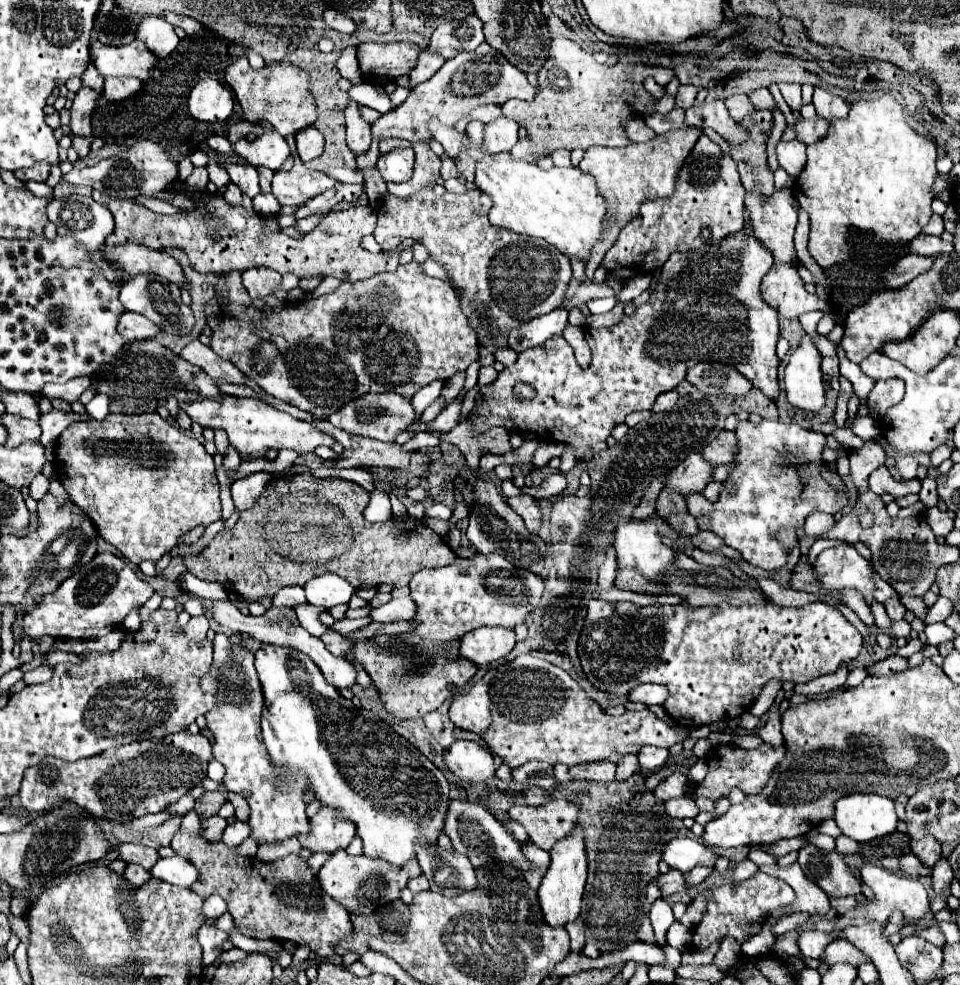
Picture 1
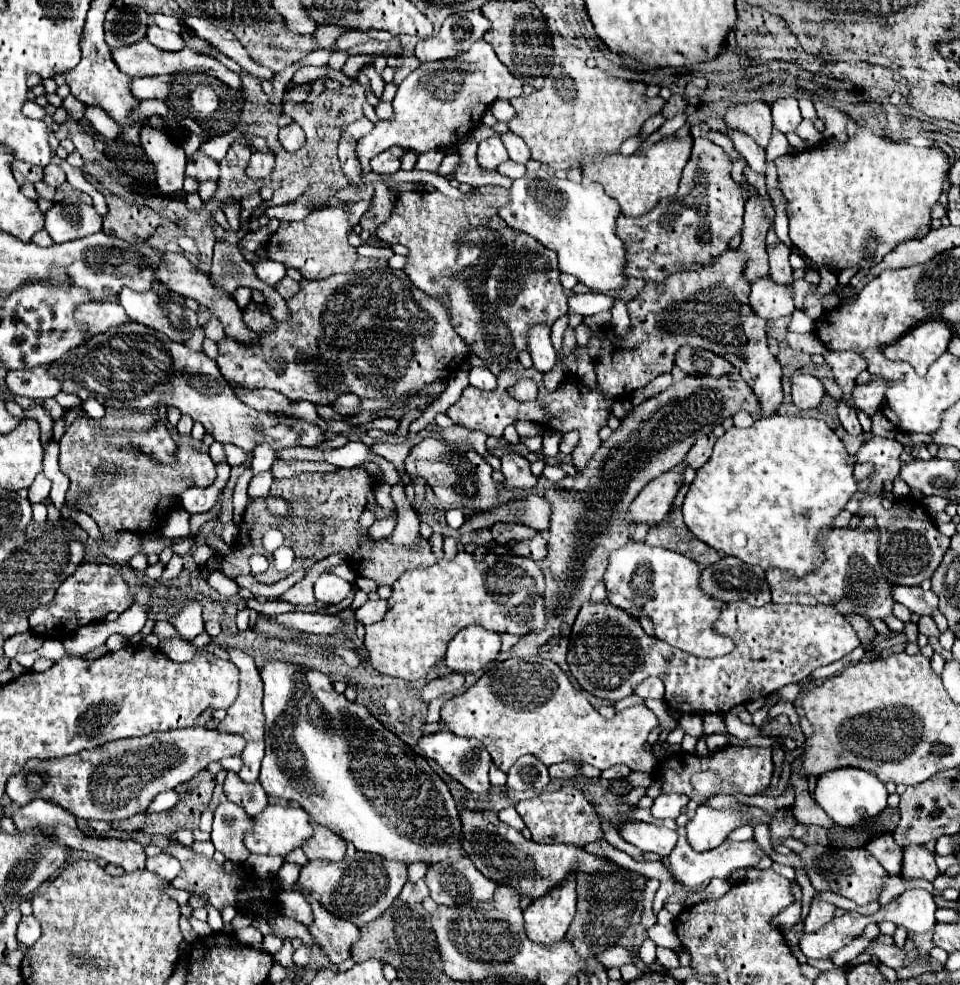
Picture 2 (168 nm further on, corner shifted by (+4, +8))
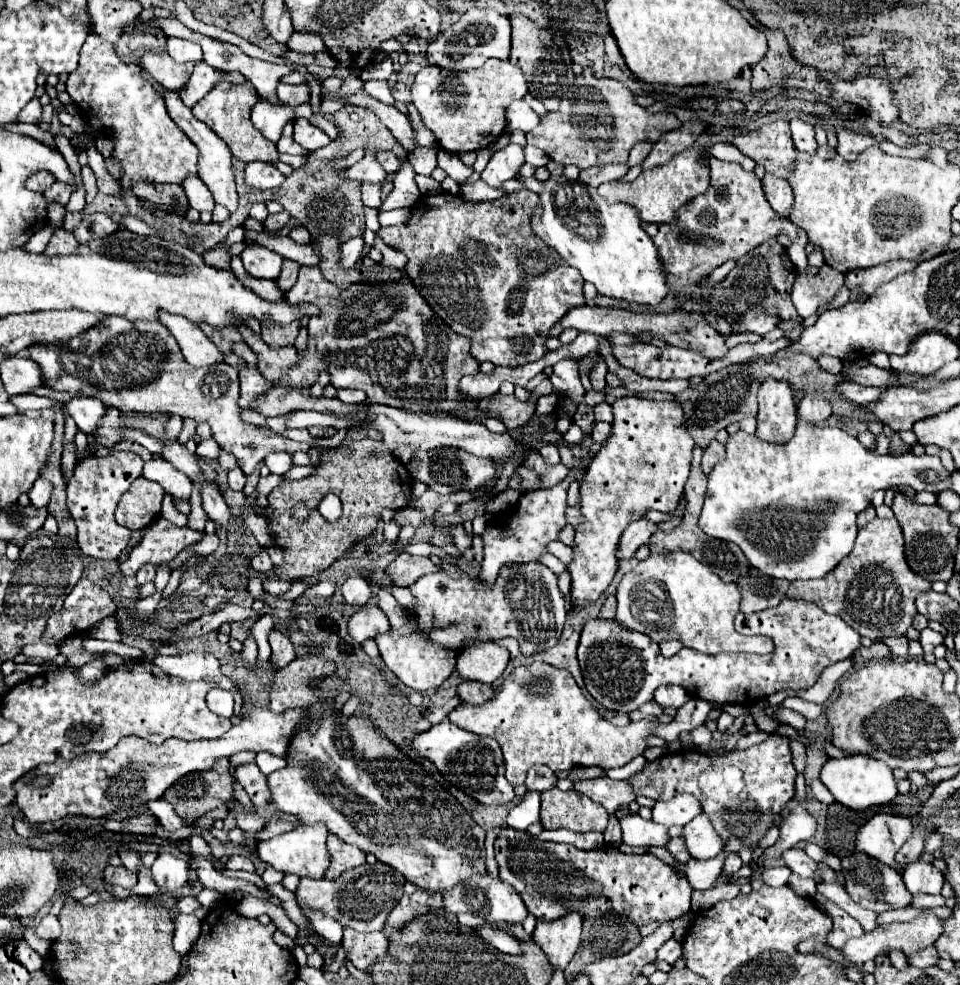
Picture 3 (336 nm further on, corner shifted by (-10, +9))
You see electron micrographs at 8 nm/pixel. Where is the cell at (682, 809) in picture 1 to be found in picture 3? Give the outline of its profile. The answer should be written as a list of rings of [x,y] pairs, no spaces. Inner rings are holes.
[[[692,794],[674,796],[668,802],[656,802],[652,808],[652,820],[670,828],[670,826],[686,826],[694,816],[702,810],[698,808],[698,800]]]

